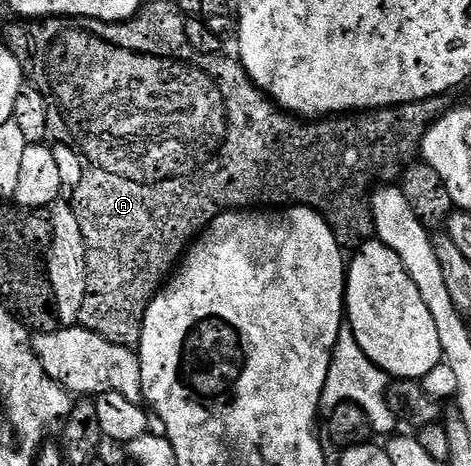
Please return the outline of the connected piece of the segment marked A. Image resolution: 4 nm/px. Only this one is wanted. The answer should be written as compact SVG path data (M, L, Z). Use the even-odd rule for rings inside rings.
M64 16L64 28L48 42L48 48L52 50L48 54L46 70L39 79L46 87L51 101L64 113L64 126L72 133L71 141L75 149L84 159L84 171L82 180L71 191L70 201L74 212L78 216L78 225L82 228L82 236L86 240L86 300L82 300L82 312L80 313L79 325L92 330L95 334L101 334L106 340L114 344L122 344L133 348L139 347L140 329L144 326L146 308L152 303L152 297L156 291L164 285L166 279L173 273L174 267L179 263L182 255L192 245L194 239L201 230L206 229L218 215L225 210L246 210L249 208L287 208L289 206L308 206L321 214L328 222L328 227L334 232L341 247L359 247L360 243L369 241L373 237L372 203L370 195L377 185L376 177L380 174L380 182L392 184L404 173L404 167L409 165L420 154L420 142L424 139L424 133L428 127L436 122L450 109L449 99L444 96L433 96L421 102L405 102L397 107L384 106L380 110L352 113L345 112L339 116L325 116L319 120L301 121L289 111L277 108L271 97L265 94L261 87L257 86L248 71L240 65L235 57L212 56L212 82L218 86L220 94L212 94L212 102L220 102L214 108L206 108L206 98L202 92L196 92L196 88L190 88L190 100L180 100L180 94L162 94L162 90L154 90L154 98L144 100L126 100L124 98L124 86L114 86L120 82L118 72L108 72L104 68L104 44L106 36L113 36L114 30L109 23L99 22L95 16Z

